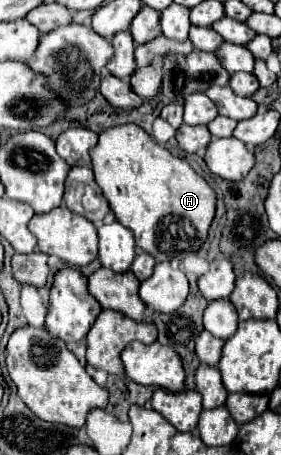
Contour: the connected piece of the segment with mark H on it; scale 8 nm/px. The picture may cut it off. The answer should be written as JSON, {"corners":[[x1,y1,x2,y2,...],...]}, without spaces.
{"corners":[[138,124,106,128,100,134,98,144,90,150,90,156,96,184,108,200,116,220,134,232,138,248,154,256,156,262,182,260,186,254,198,252,202,248,216,214,216,192,200,174,192,170,192,166,184,158,172,156,164,146,156,144,152,136,146,134]]}

